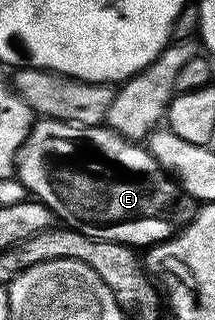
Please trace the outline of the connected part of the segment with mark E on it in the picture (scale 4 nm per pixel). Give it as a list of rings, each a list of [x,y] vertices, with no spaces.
[[[39,118],[18,150],[16,178],[37,202],[54,212],[65,226],[84,233],[90,239],[124,243],[135,249],[149,249],[155,243],[170,239],[192,214],[190,196],[150,156],[149,150],[137,142],[123,139],[104,125],[80,127],[76,123]]]

